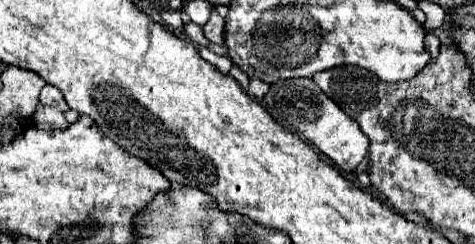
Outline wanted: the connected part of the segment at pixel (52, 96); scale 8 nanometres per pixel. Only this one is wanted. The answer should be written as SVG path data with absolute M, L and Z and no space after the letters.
M45 84L45 86L43 86L41 96L39 96L39 102L41 102L43 106L55 106L55 108L59 108L61 112L67 112L67 102L65 102L61 90L55 88L55 86L51 86L51 84Z

